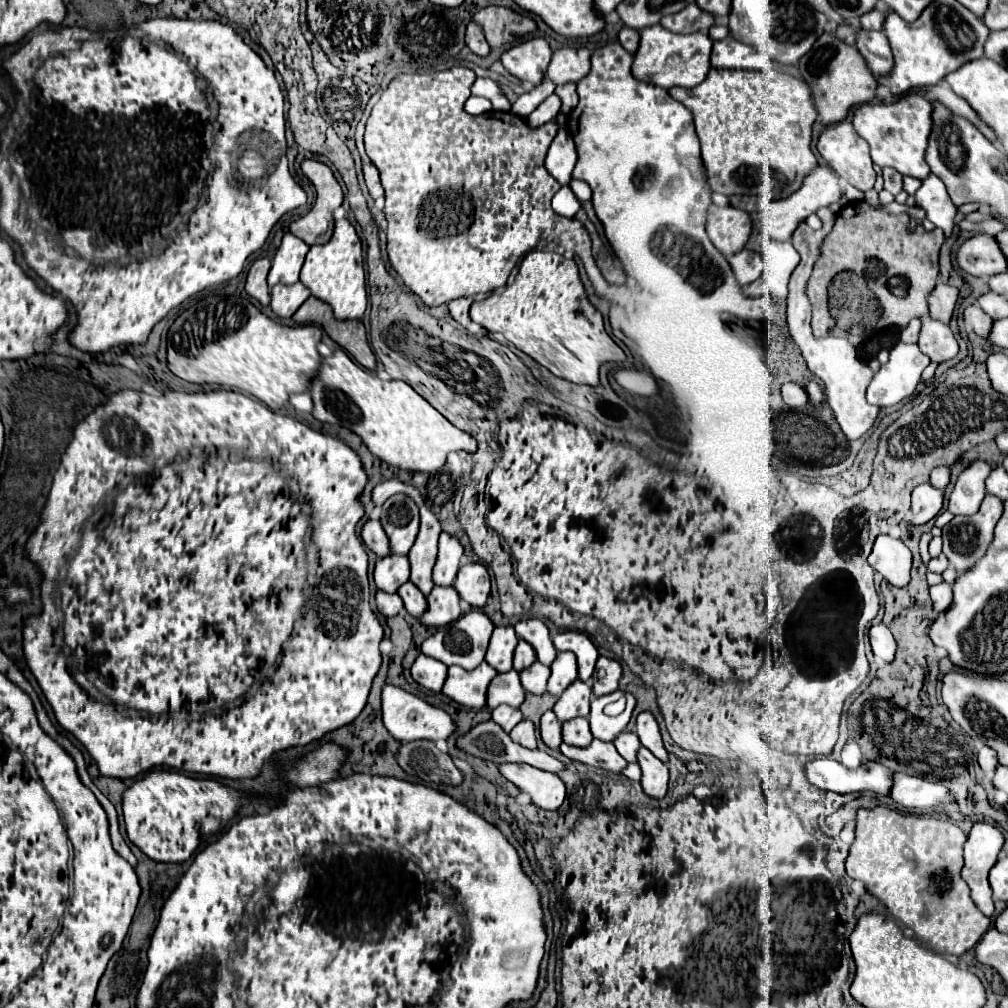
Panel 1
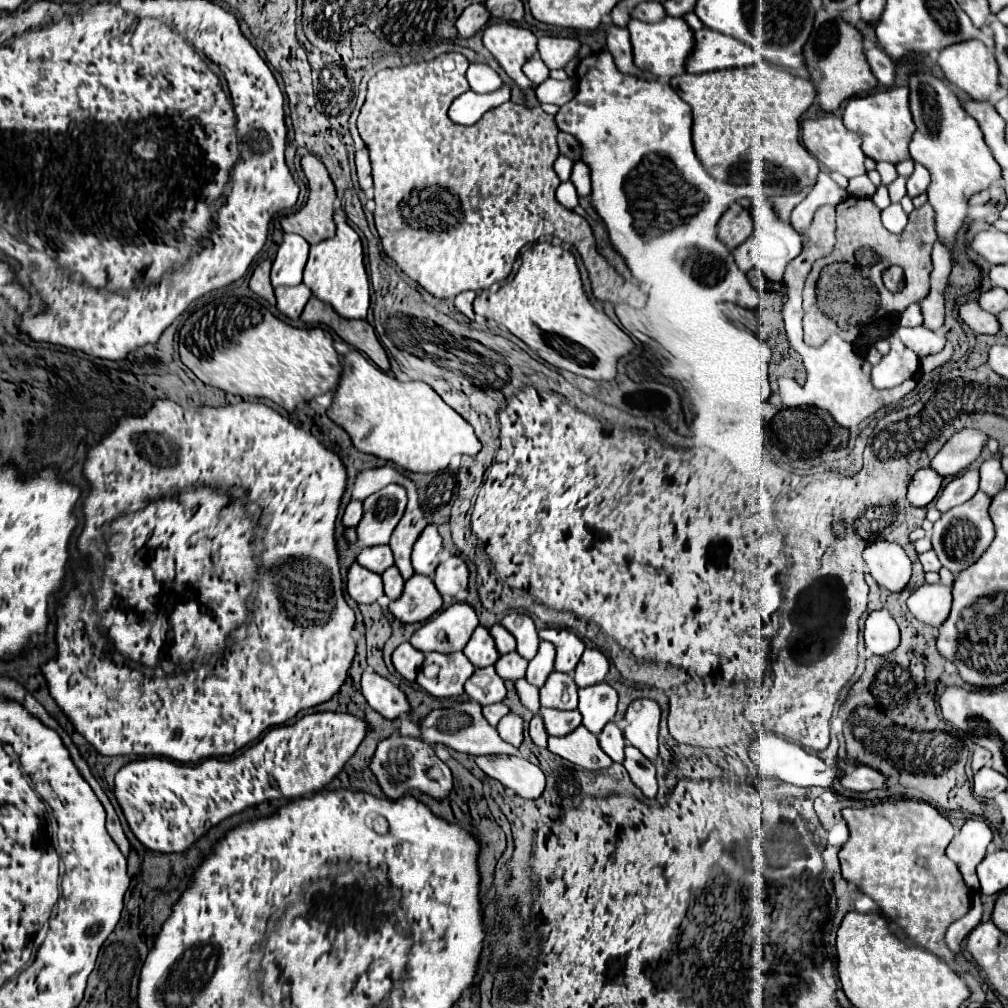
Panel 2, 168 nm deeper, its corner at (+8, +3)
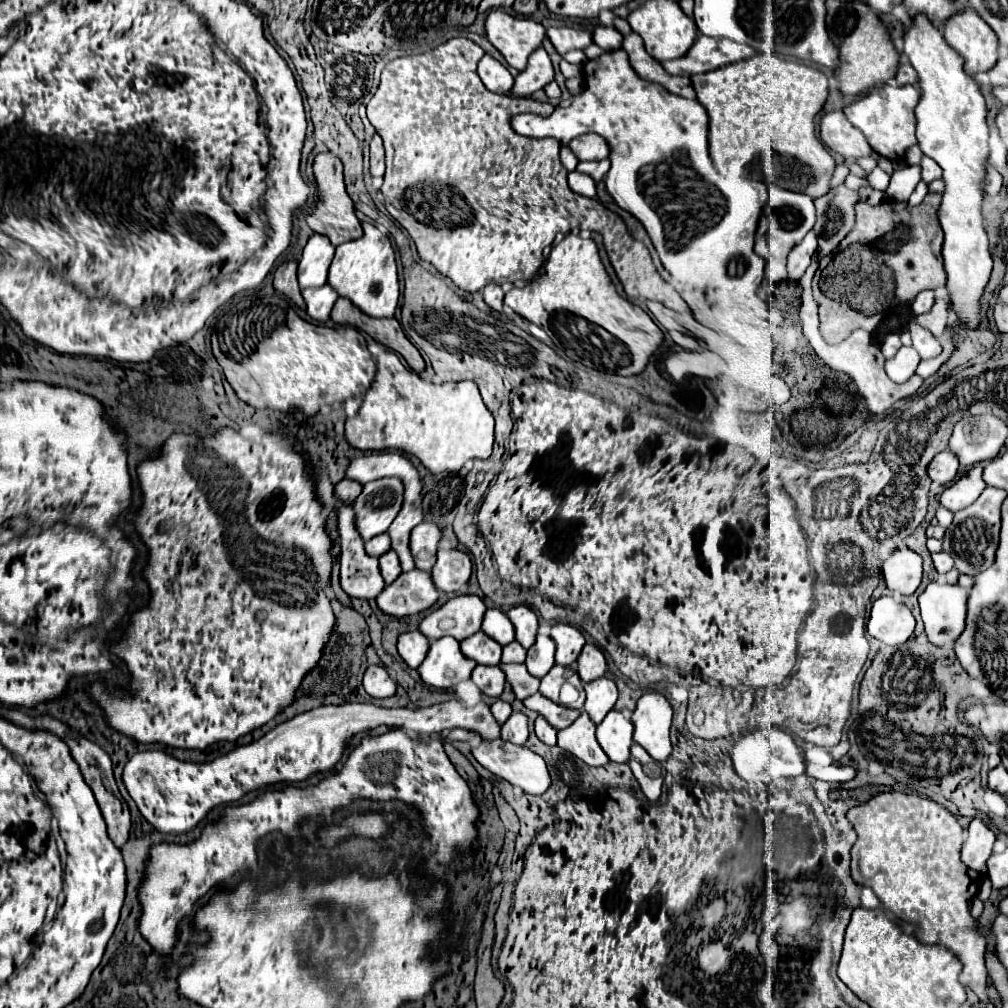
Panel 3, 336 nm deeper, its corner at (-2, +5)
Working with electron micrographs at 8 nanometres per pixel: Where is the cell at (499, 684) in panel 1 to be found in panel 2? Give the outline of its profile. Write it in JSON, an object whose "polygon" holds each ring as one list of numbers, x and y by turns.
{"polygon":[[484,667,476,669,474,675,466,681,464,691,470,699,478,701,480,705,490,705,490,703,500,703,506,697,506,687,500,675,496,675,494,667]]}

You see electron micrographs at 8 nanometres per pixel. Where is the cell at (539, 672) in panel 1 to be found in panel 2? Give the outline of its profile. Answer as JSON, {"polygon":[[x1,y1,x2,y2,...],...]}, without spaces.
{"polygon":[[512,651,508,655,500,655,500,659,496,661,494,667,496,667,496,673,502,679,516,681,516,679,522,679,524,677,524,671,528,667,528,661,524,657,520,657,516,651]]}

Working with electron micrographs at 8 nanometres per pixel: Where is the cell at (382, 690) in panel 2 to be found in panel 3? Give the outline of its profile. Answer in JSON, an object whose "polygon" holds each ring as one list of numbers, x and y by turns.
{"polygon":[[372,665,364,673,364,689,376,699,386,699,396,695,396,683,390,679,388,671,380,665]]}

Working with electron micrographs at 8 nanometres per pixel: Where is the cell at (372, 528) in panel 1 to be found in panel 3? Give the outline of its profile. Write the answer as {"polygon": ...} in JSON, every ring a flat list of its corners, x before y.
{"polygon":[[344,479,344,481,340,481,340,483,336,485,334,493,336,493,348,507,352,507,354,501,356,501,356,497,362,493,362,485,358,485,356,481]]}

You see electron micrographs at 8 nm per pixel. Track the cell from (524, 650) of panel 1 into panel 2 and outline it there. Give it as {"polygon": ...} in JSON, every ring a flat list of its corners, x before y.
{"polygon":[[492,625,488,629,488,633,494,637,494,643,496,643,496,649,498,653,510,653,516,649,516,639,502,627,502,625]]}

